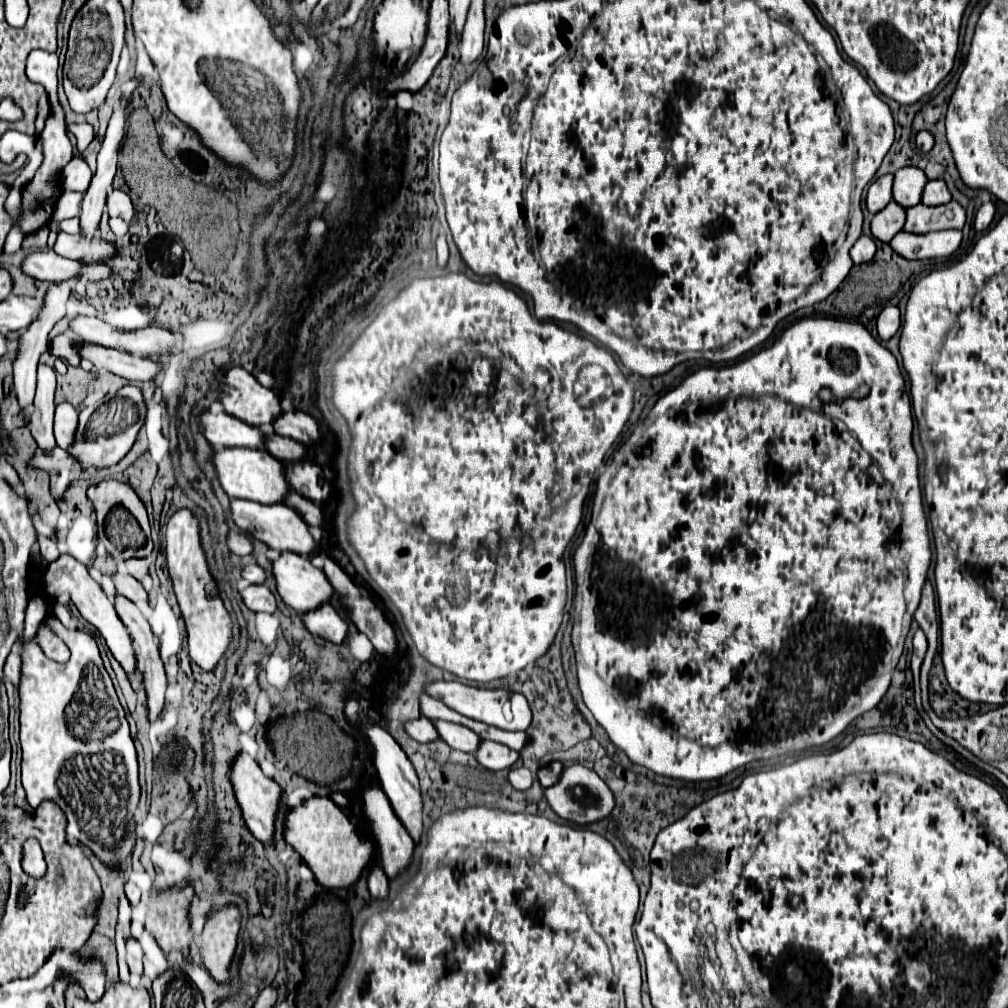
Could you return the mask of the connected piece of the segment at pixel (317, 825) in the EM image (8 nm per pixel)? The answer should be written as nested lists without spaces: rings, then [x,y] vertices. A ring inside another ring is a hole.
[[[312,797],[302,807],[292,809],[286,819],[284,837],[286,843],[292,845],[304,863],[314,871],[318,883],[326,889],[346,889],[354,885],[376,853],[374,841],[360,835],[358,827],[328,797]]]

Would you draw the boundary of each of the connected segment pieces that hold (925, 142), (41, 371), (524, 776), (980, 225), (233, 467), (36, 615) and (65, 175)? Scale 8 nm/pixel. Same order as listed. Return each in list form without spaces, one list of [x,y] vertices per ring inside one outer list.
[[[920,131],[920,133],[916,135],[916,145],[918,145],[920,151],[928,153],[928,151],[934,147],[934,135],[932,135],[930,131]]]
[[[38,365],[38,387],[34,399],[34,413],[30,421],[32,435],[40,449],[50,453],[56,447],[54,439],[54,387],[56,387],[56,373],[52,367]]]
[[[526,767],[512,769],[510,775],[508,775],[508,779],[510,779],[512,787],[516,787],[516,789],[520,789],[520,791],[526,791],[526,789],[532,787],[532,783],[534,783],[534,775],[532,775],[532,771],[526,769]]]
[[[992,201],[984,203],[978,213],[976,213],[976,221],[974,221],[974,227],[976,231],[986,231],[990,227],[990,223],[994,221],[994,215],[996,215],[996,207]]]
[[[214,449],[212,457],[220,485],[232,499],[248,499],[264,505],[284,503],[286,495],[290,493],[290,485],[286,481],[284,463],[268,451],[248,451],[248,449]]]
[[[34,596],[28,603],[28,611],[26,611],[26,625],[24,625],[24,641],[32,641],[32,637],[36,635],[36,629],[40,625],[40,621],[48,615],[49,604],[46,599]]]
[[[74,157],[62,171],[62,183],[66,191],[85,193],[92,178],[92,171],[82,157]]]

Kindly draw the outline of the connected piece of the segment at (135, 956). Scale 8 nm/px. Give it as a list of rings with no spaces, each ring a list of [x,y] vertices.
[[[128,939],[128,943],[126,943],[126,959],[128,959],[130,973],[134,977],[142,977],[140,973],[144,973],[144,951],[138,945],[136,939]]]

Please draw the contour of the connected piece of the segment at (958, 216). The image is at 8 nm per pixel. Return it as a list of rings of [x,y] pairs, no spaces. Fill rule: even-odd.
[[[950,201],[938,207],[928,207],[920,203],[908,209],[904,231],[930,233],[942,229],[962,229],[964,223],[966,223],[966,211],[958,201]]]

